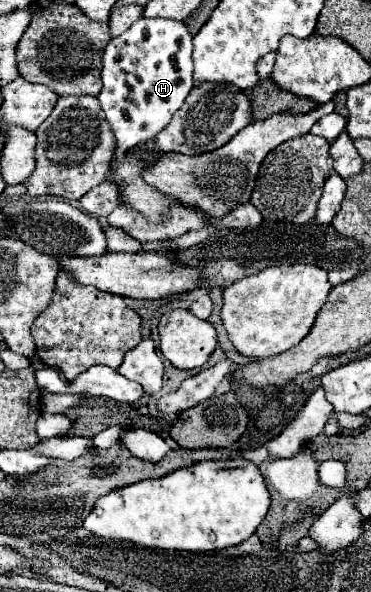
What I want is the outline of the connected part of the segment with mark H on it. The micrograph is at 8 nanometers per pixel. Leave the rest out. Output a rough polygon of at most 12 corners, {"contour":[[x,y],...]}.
{"contour":[[141,17],[103,53],[114,155],[167,127],[193,87],[187,25]]}

